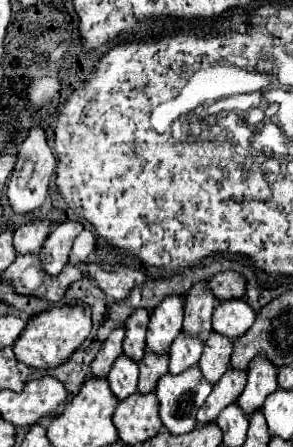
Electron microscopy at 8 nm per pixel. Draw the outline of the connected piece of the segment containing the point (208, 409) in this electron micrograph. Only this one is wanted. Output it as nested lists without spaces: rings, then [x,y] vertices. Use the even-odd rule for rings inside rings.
[[[230,366],[226,370],[226,374],[222,376],[222,380],[218,380],[218,384],[214,384],[204,406],[198,410],[198,422],[200,424],[214,422],[218,418],[218,412],[224,406],[238,400],[244,386],[246,386],[246,370],[238,370],[238,368]]]

